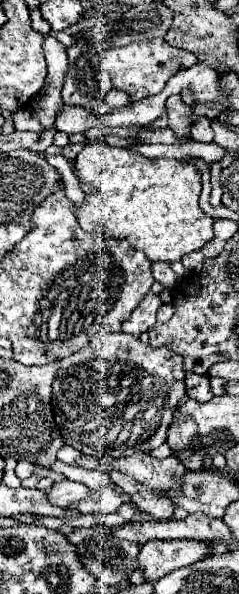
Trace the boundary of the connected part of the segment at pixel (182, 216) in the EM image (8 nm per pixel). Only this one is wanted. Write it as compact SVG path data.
M86 144L84 150L78 154L78 158L76 158L76 162L74 162L74 172L76 172L76 176L78 176L80 182L90 184L92 190L94 190L94 192L88 194L82 202L74 204L74 214L76 214L76 218L78 218L78 222L80 222L80 228L82 228L84 232L102 230L108 238L126 240L126 242L130 242L132 248L142 250L142 252L148 256L150 262L156 262L156 260L160 260L160 262L178 262L178 260L182 260L186 254L190 254L190 252L194 252L194 250L200 250L208 240L214 238L214 232L212 232L212 222L214 222L214 220L212 220L208 214L204 214L202 208L198 206L198 198L200 198L202 186L200 186L200 170L198 170L196 166L184 164L184 162L180 162L180 160L168 160L168 158L158 158L158 160L154 160L154 158L140 156L140 154L132 152L132 150L116 148L116 146L108 146L108 144Z

